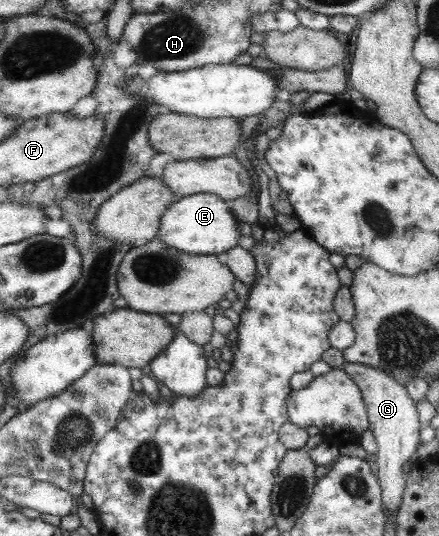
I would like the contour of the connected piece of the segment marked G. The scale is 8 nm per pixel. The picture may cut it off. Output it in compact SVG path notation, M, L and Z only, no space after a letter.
M344 363L341 367L346 374L350 375L352 382L358 386L361 397L367 412L368 427L375 437L376 452L375 464L378 472L378 482L382 486L382 506L386 508L386 516L394 519L396 510L401 504L402 492L405 489L405 475L402 473L402 464L406 462L406 458L410 458L416 452L418 446L418 416L416 416L416 408L414 408L414 400L410 398L405 386L398 383L388 372L378 370L372 366L364 364Z

